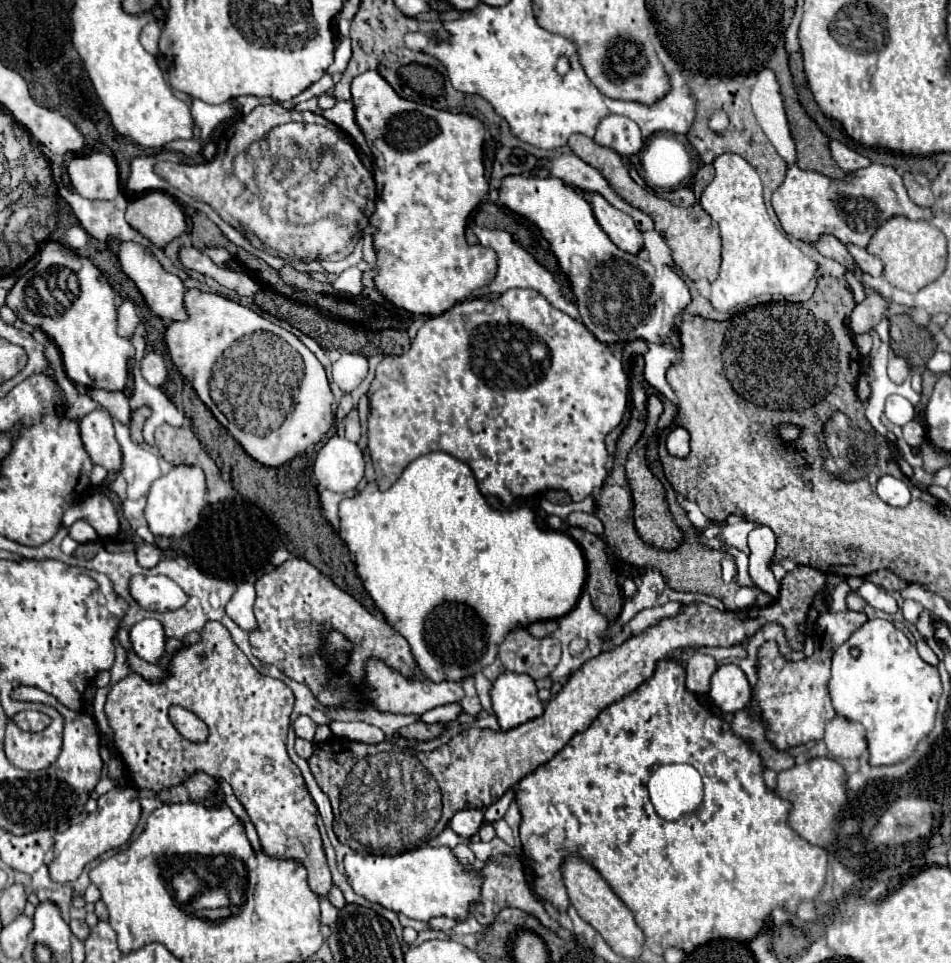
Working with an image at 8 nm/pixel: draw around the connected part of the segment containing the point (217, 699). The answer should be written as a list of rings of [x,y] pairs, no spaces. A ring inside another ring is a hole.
[[[207,622],[201,630],[201,640],[197,644],[185,646],[175,652],[165,670],[165,678],[159,684],[153,684],[139,674],[129,674],[113,684],[107,694],[105,714],[113,730],[115,748],[125,762],[125,776],[131,786],[157,792],[161,788],[179,784],[187,774],[199,770],[207,772],[209,776],[225,778],[243,808],[247,810],[251,822],[255,824],[263,850],[271,856],[301,860],[309,872],[311,890],[319,896],[325,896],[331,890],[333,882],[323,850],[323,840],[317,828],[317,808],[311,802],[301,770],[295,766],[295,762],[291,762],[285,746],[293,702],[293,692],[281,680],[263,676],[253,668],[249,658],[235,646],[229,630],[221,622]],[[173,704],[193,712],[207,724],[209,736],[203,744],[195,744],[175,730],[167,714],[169,706]]]

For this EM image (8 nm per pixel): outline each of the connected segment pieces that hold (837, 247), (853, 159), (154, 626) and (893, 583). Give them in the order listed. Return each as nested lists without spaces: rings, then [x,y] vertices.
[[[821,236],[821,240],[815,242],[815,248],[817,248],[823,256],[833,258],[833,260],[845,264],[847,268],[853,268],[855,272],[859,272],[857,266],[855,266],[855,262],[853,262],[853,258],[849,256],[849,252],[845,250],[845,246],[843,246],[835,236]]]
[[[831,140],[831,154],[833,154],[833,160],[839,164],[839,168],[845,172],[855,172],[855,170],[867,168],[871,164],[869,158],[849,150],[845,144],[841,144],[837,140]]]
[[[147,618],[131,626],[129,640],[133,652],[151,664],[155,664],[165,652],[165,632],[161,622],[155,618]]]
[[[883,570],[883,584],[879,584],[885,590],[897,590],[901,592],[905,586],[909,586],[909,582],[905,582],[903,578],[899,578],[895,572],[891,570]]]

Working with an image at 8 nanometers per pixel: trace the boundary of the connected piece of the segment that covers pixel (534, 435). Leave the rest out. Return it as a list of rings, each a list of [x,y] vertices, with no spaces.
[[[513,288],[505,294],[501,294],[497,300],[475,298],[475,300],[459,302],[451,310],[443,312],[441,316],[429,318],[419,328],[407,354],[385,356],[375,370],[375,378],[367,392],[369,402],[367,436],[369,436],[369,452],[371,452],[373,468],[377,472],[377,484],[381,490],[387,490],[401,476],[401,472],[407,468],[409,462],[413,462],[415,458],[429,454],[433,450],[443,450],[443,452],[455,456],[457,460],[469,464],[483,496],[489,496],[489,494],[499,496],[503,500],[503,504],[511,504],[517,496],[533,496],[533,494],[549,490],[549,488],[565,490],[573,502],[581,502],[595,488],[601,488],[607,478],[605,438],[623,420],[623,414],[627,408],[627,386],[629,386],[629,382],[623,372],[621,360],[613,354],[613,350],[609,346],[597,342],[593,338],[593,334],[579,320],[573,320],[571,316],[553,308],[539,292]]]

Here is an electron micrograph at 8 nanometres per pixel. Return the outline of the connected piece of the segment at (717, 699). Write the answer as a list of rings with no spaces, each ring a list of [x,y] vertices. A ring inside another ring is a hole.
[[[721,664],[713,674],[709,698],[723,714],[743,710],[751,700],[751,686],[743,670],[735,664]]]

